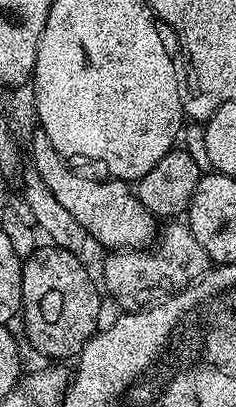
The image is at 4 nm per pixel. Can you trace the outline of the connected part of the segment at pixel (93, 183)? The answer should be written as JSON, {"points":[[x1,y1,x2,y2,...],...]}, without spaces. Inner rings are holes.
{"points":[[35,129,31,135,29,161,37,167,42,180,49,185,50,192,65,205,66,210,94,242,96,239,106,249,143,249,156,238,156,216,148,213,145,205,141,205,138,194,132,188,130,191,127,188,130,186,124,180,114,177,90,179,89,176,74,171,67,164,70,162,51,144,41,129]]}

